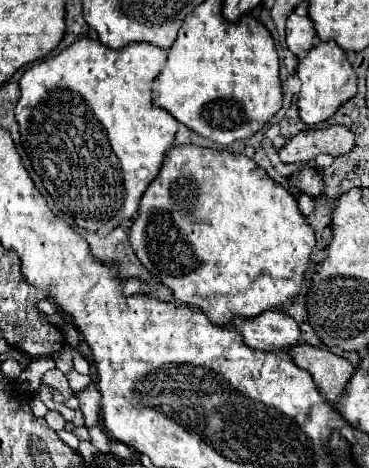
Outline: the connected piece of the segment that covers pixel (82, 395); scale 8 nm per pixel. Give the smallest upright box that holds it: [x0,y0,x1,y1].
[74,384,100,426]

